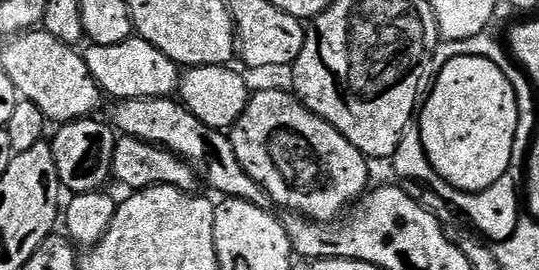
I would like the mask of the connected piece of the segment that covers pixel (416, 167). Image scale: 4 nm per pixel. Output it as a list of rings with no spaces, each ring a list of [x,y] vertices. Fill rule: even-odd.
[[[419,123],[408,124],[402,134],[402,142],[398,142],[398,150],[394,157],[397,174],[404,180],[413,180],[414,183],[429,188],[442,203],[457,208],[473,224],[469,225],[485,241],[499,242],[508,240],[514,234],[515,227],[518,226],[518,222],[522,217],[522,192],[521,189],[520,192],[516,189],[515,175],[509,174],[498,178],[498,182],[494,182],[494,186],[490,186],[481,192],[459,192],[454,185],[448,184],[432,169],[432,163],[429,162],[428,156],[424,153],[421,142],[422,134],[420,133]]]

